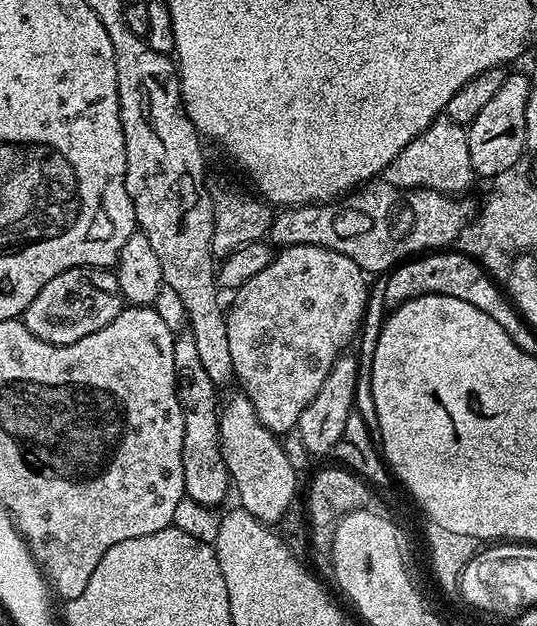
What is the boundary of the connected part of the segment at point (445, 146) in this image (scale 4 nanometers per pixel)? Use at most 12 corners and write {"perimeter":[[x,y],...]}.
{"perimeter":[[438,118],[392,164],[401,190],[465,195],[467,127]]}

